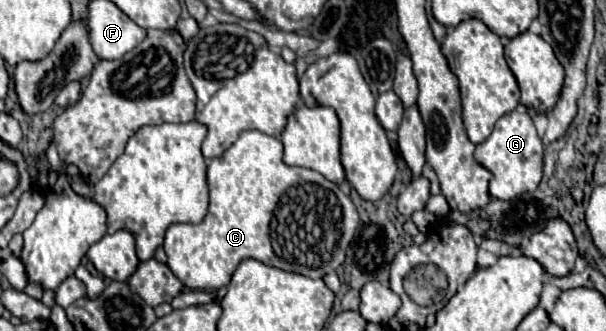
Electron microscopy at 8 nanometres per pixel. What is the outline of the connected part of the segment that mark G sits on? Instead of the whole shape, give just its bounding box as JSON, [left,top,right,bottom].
[475,110,543,200]

